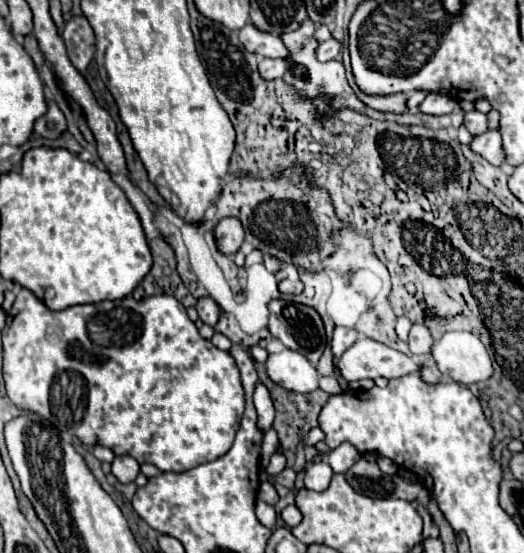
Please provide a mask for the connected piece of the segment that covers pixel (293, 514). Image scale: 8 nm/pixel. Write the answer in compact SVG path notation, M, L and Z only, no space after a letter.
M288 505L286 509L282 509L280 517L284 519L284 523L286 523L290 529L296 527L296 525L302 521L302 513L300 513L300 509L298 509L296 505Z

